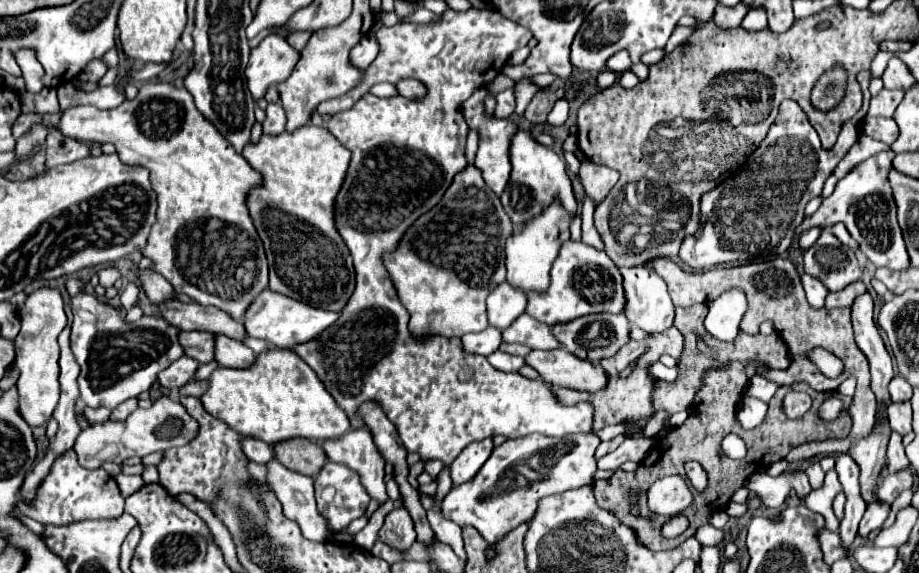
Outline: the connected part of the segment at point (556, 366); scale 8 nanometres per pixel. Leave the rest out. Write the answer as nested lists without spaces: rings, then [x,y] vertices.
[[[564,347],[556,351],[532,351],[526,357],[526,363],[532,365],[540,377],[554,387],[588,393],[598,393],[608,387],[608,375],[600,365],[584,361]]]

